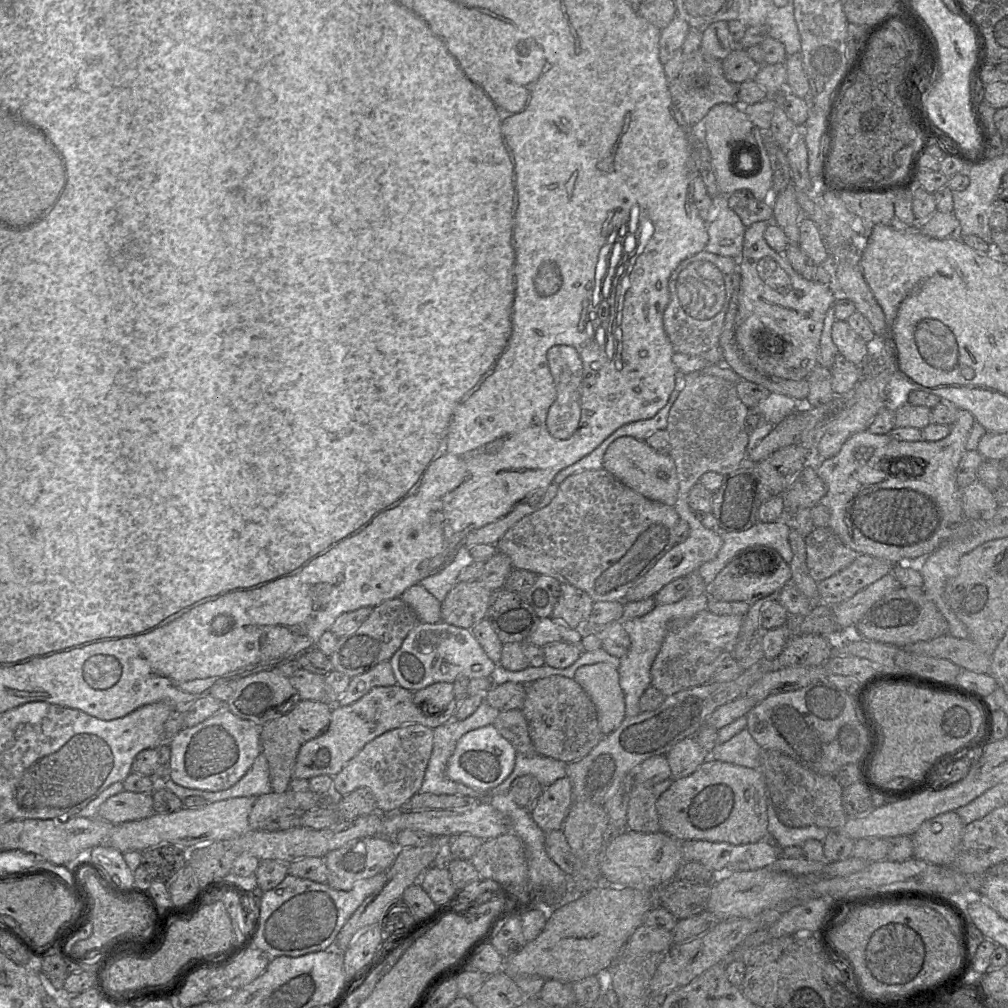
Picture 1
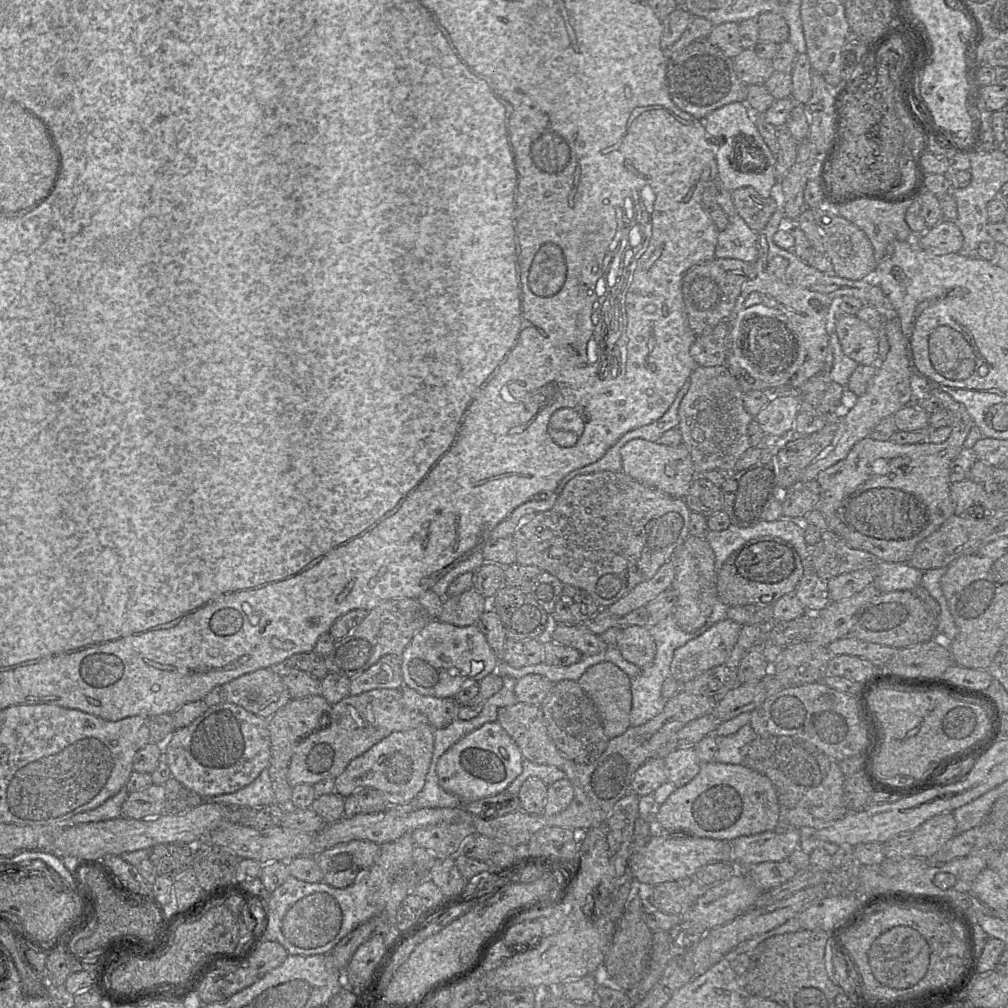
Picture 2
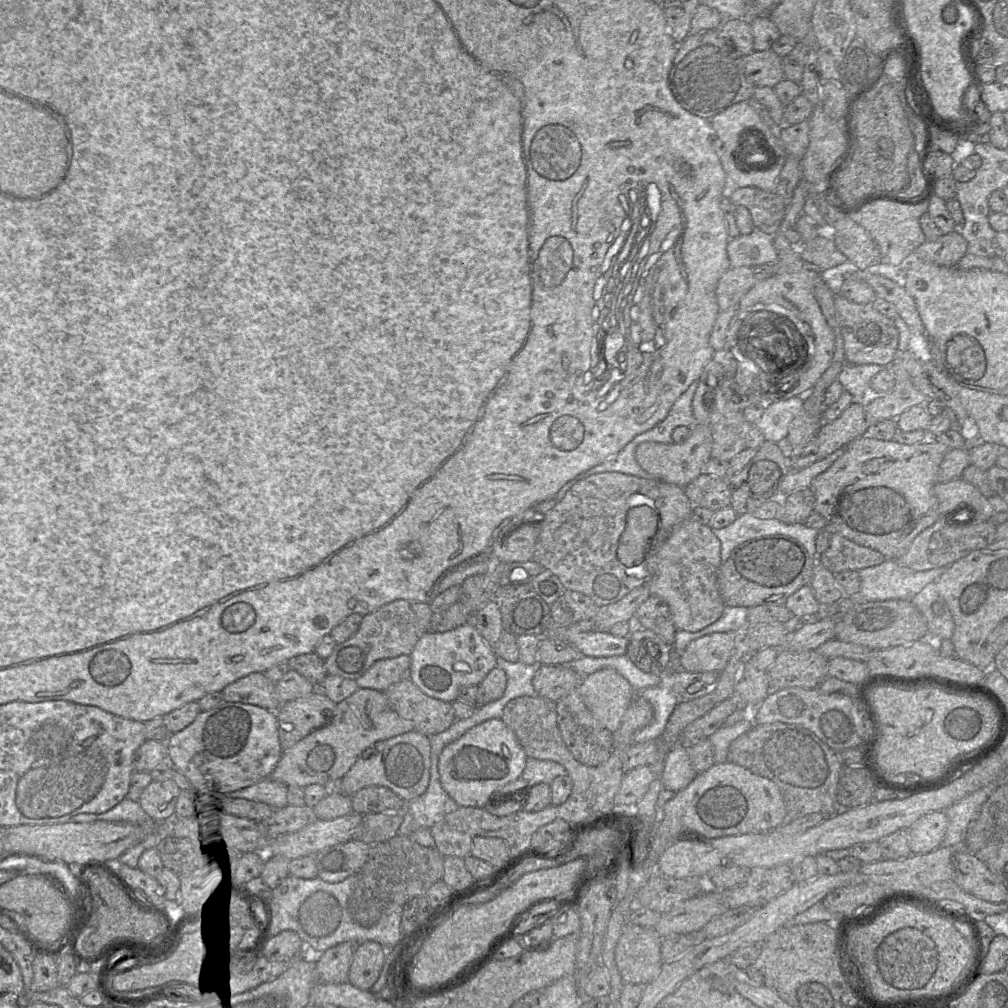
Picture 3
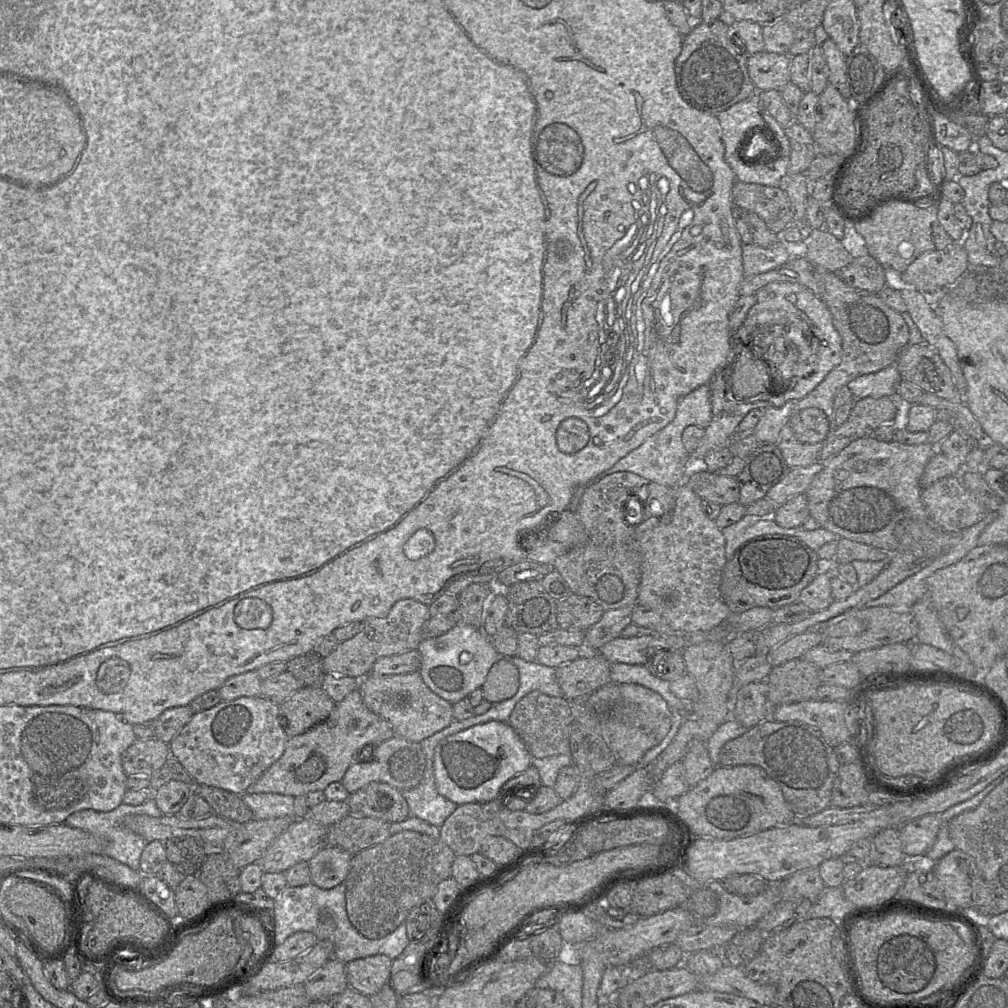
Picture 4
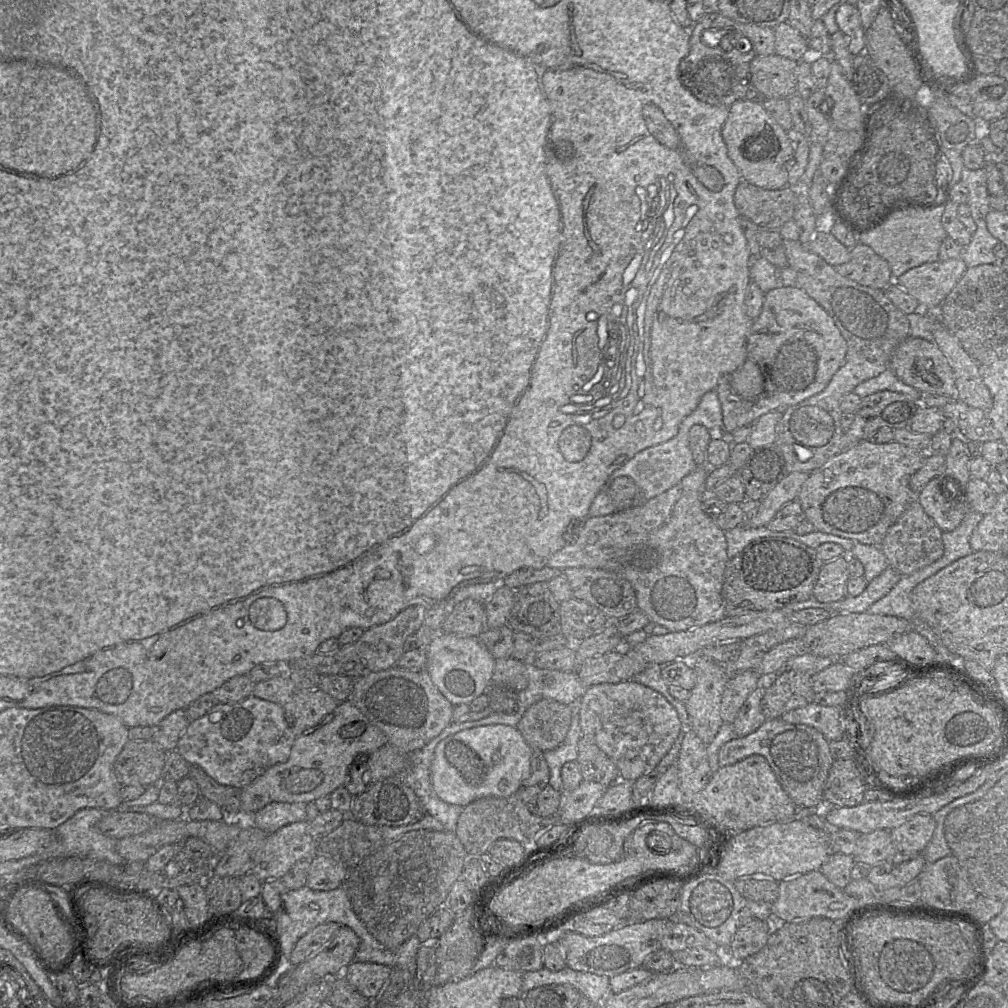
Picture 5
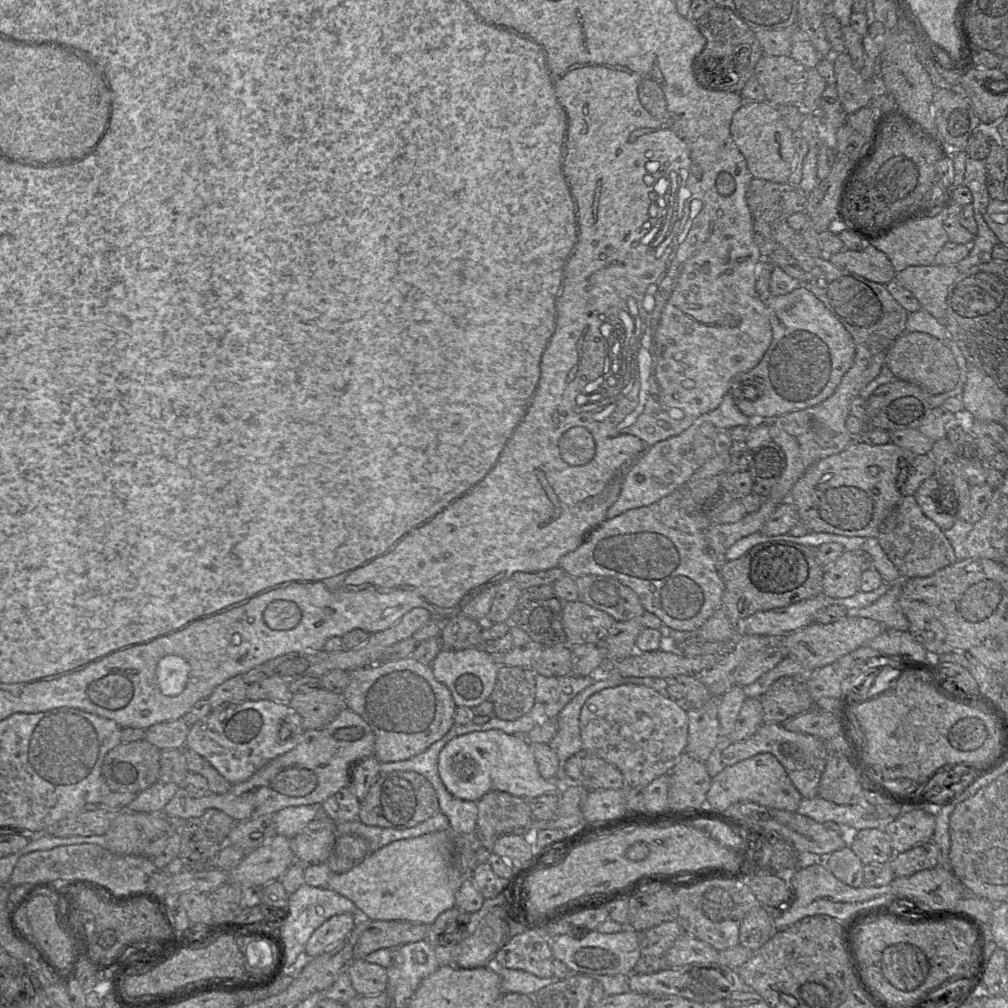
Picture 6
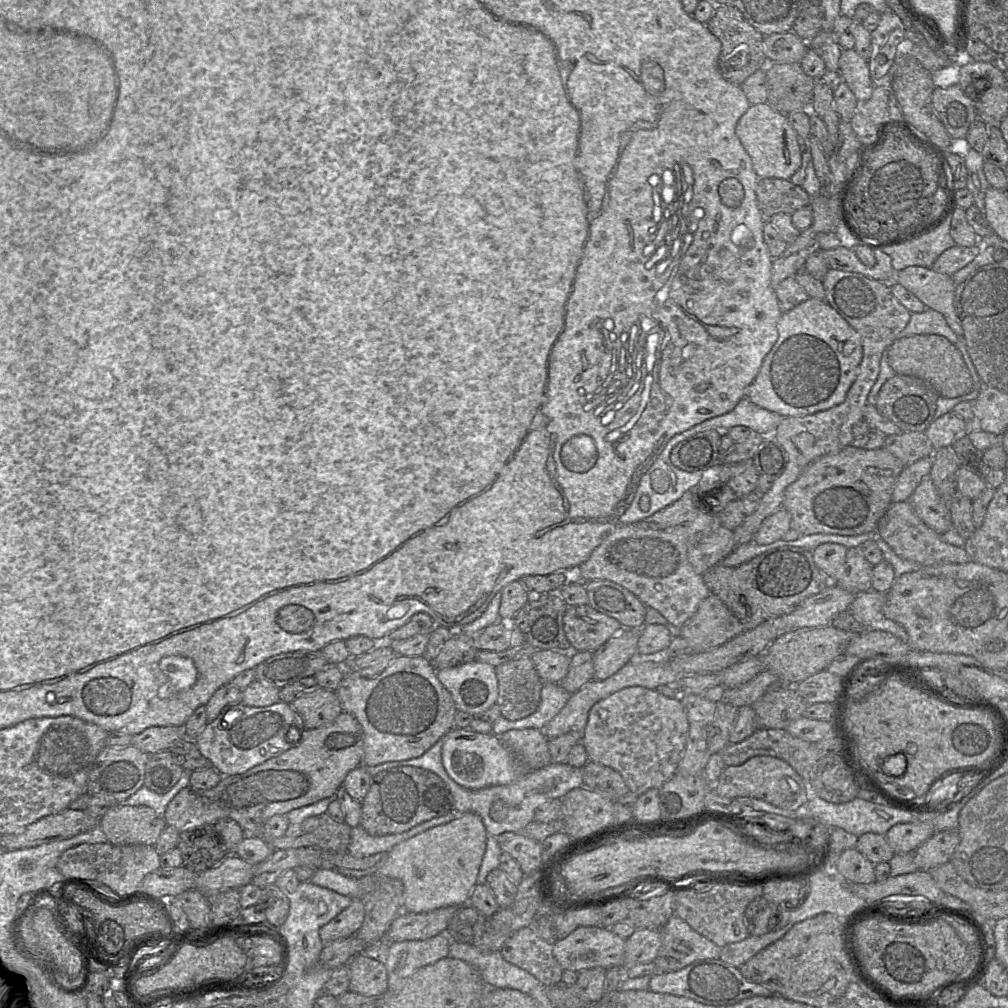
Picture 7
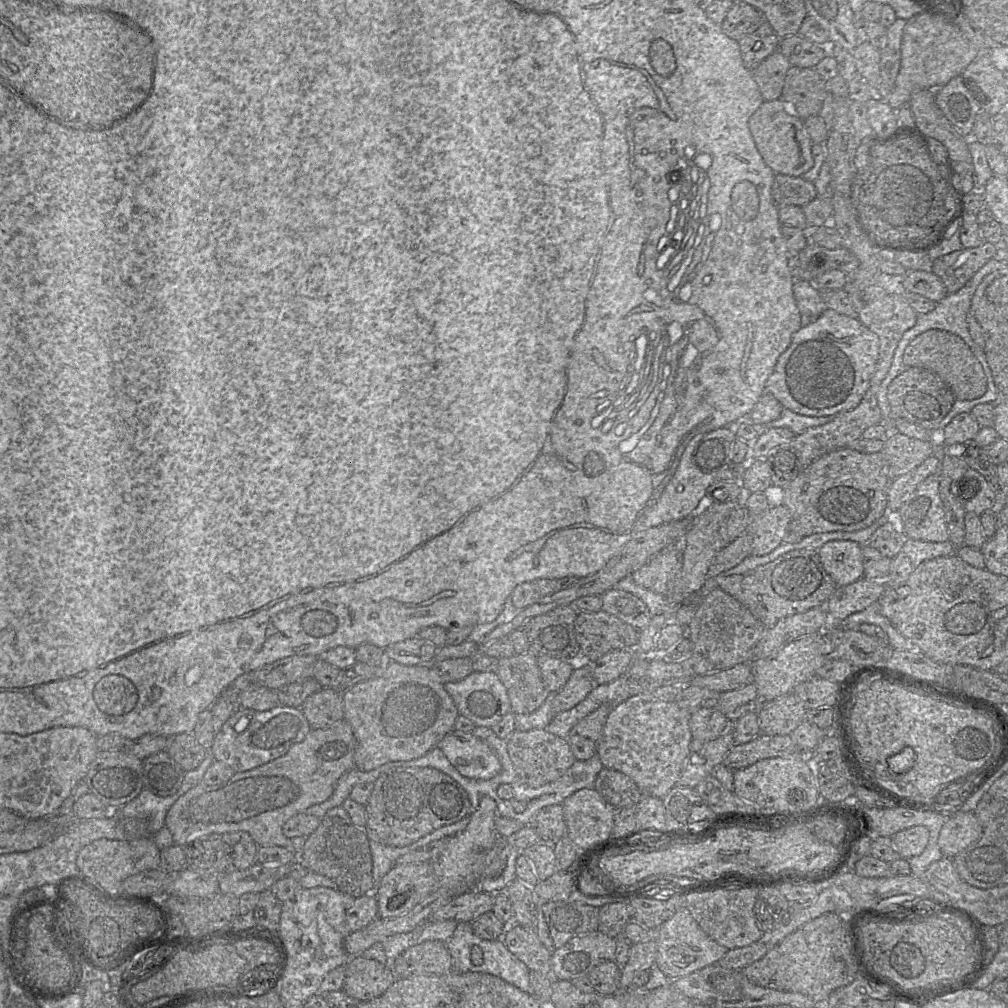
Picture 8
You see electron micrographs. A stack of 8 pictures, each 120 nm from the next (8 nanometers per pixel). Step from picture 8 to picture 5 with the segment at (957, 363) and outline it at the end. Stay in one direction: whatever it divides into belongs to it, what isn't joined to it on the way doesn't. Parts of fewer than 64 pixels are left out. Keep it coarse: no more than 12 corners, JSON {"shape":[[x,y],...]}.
{"shape":[[908,337],[890,369],[921,392],[956,398],[953,369],[934,342]]}

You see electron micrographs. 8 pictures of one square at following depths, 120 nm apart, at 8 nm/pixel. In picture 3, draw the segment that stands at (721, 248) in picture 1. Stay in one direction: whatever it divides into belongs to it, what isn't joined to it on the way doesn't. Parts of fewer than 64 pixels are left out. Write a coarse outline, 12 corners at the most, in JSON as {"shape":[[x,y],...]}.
{"shape":[[758,229],[731,238],[731,267],[775,264],[773,235]]}

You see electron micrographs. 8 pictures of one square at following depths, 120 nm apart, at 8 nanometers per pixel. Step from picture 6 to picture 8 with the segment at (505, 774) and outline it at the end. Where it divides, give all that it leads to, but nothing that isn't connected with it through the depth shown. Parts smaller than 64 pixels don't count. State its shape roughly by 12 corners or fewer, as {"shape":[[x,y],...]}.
{"shape":[[453,730],[437,747],[466,778],[501,770],[491,748]]}

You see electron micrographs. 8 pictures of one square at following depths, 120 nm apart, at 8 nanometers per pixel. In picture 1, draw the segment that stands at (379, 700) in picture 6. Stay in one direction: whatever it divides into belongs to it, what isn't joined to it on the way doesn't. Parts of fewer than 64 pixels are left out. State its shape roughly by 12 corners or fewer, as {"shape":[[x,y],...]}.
{"shape":[[450,682],[414,692],[428,717],[439,717],[455,699]]}

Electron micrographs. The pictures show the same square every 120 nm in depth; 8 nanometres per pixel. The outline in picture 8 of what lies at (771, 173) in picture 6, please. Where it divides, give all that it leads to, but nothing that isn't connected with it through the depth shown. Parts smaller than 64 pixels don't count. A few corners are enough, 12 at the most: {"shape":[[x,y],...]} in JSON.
{"shape":[[779,99],[763,101],[748,129],[774,175],[809,169],[812,143]]}

